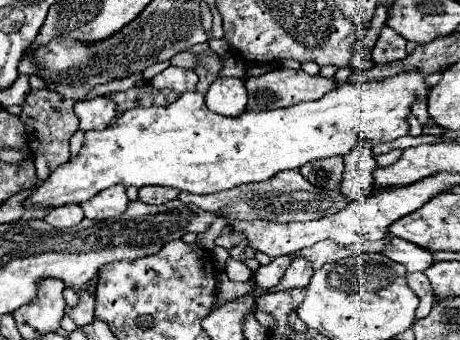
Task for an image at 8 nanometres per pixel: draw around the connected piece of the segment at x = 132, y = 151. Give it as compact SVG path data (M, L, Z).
M409 70L383 80L361 82L361 84L351 84L351 82L339 84L337 88L333 88L321 100L315 102L301 102L289 108L267 110L267 112L245 110L241 116L235 118L211 112L205 106L203 94L199 94L197 90L183 92L169 106L125 110L115 120L115 124L107 126L105 130L89 130L79 154L73 156L69 162L61 164L55 172L51 172L47 180L39 182L39 186L29 196L29 200L25 200L25 206L55 208L63 204L83 204L91 200L95 194L99 194L101 190L115 184L121 184L125 188L129 186L143 188L149 184L157 184L157 186L187 190L191 194L215 194L241 184L265 182L267 178L275 176L281 170L301 168L311 160L345 156L359 144L359 140L377 146L407 136L409 134L407 116L411 114L411 106L417 98L425 98L429 90L431 88L427 86L427 74L421 74L421 70Z

